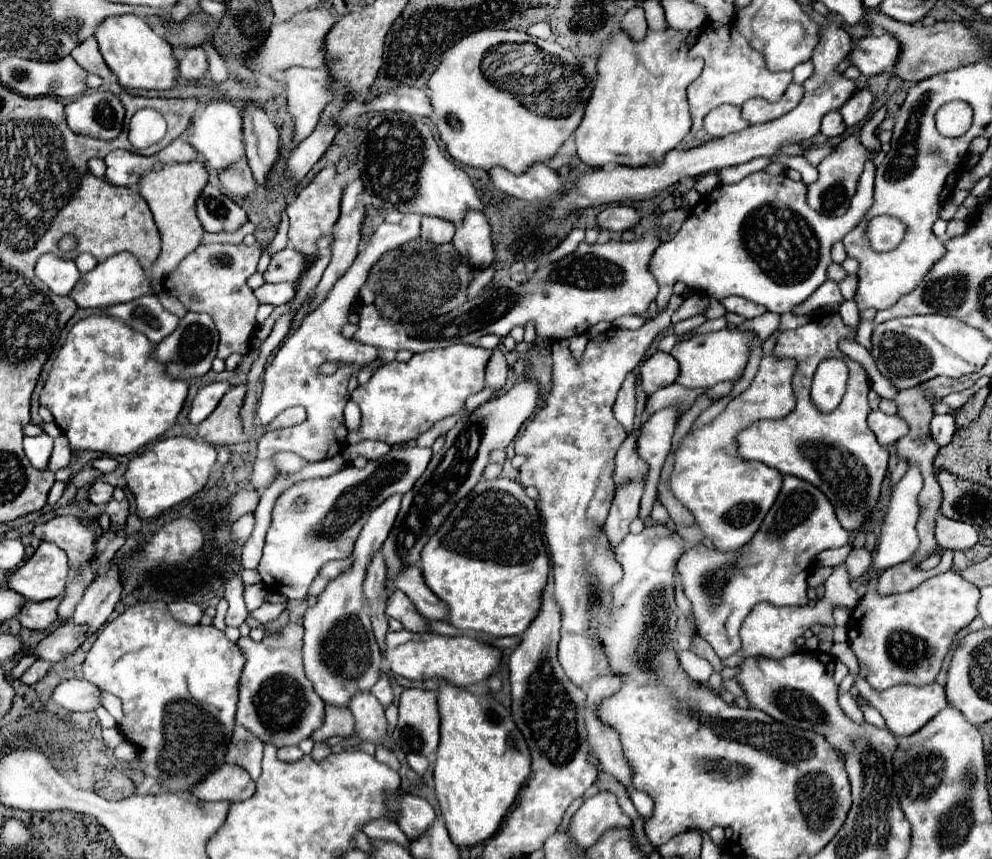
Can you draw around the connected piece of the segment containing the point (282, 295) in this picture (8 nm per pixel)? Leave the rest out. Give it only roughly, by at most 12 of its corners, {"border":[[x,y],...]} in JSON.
{"border":[[264,284],[254,290],[260,304],[280,306],[294,298],[294,284]]}

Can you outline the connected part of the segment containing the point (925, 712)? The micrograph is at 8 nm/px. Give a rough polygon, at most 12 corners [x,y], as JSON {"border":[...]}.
{"border":[[936,682],[856,688],[896,736],[912,736],[948,706]]}

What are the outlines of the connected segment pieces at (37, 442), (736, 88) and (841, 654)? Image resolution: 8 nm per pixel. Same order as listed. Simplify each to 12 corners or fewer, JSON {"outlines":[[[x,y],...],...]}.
{"outlines":[[[24,438],[24,452],[38,470],[48,468],[54,440]],[[708,24],[690,58],[694,124],[720,104],[776,102],[792,74],[770,72],[734,24]],[[848,642],[834,644],[832,656],[858,672],[858,658]]]}

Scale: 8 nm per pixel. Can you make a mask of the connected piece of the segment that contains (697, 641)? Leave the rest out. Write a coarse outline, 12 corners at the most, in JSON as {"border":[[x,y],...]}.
{"border":[[694,636],[694,654],[706,658],[714,672],[720,672],[722,660],[700,636]]}

